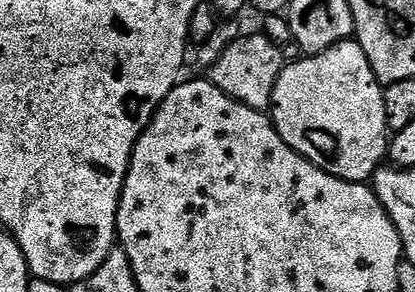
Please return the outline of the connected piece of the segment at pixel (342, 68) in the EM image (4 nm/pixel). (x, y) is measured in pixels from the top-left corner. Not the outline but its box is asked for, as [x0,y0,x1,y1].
[271,40,391,182]

